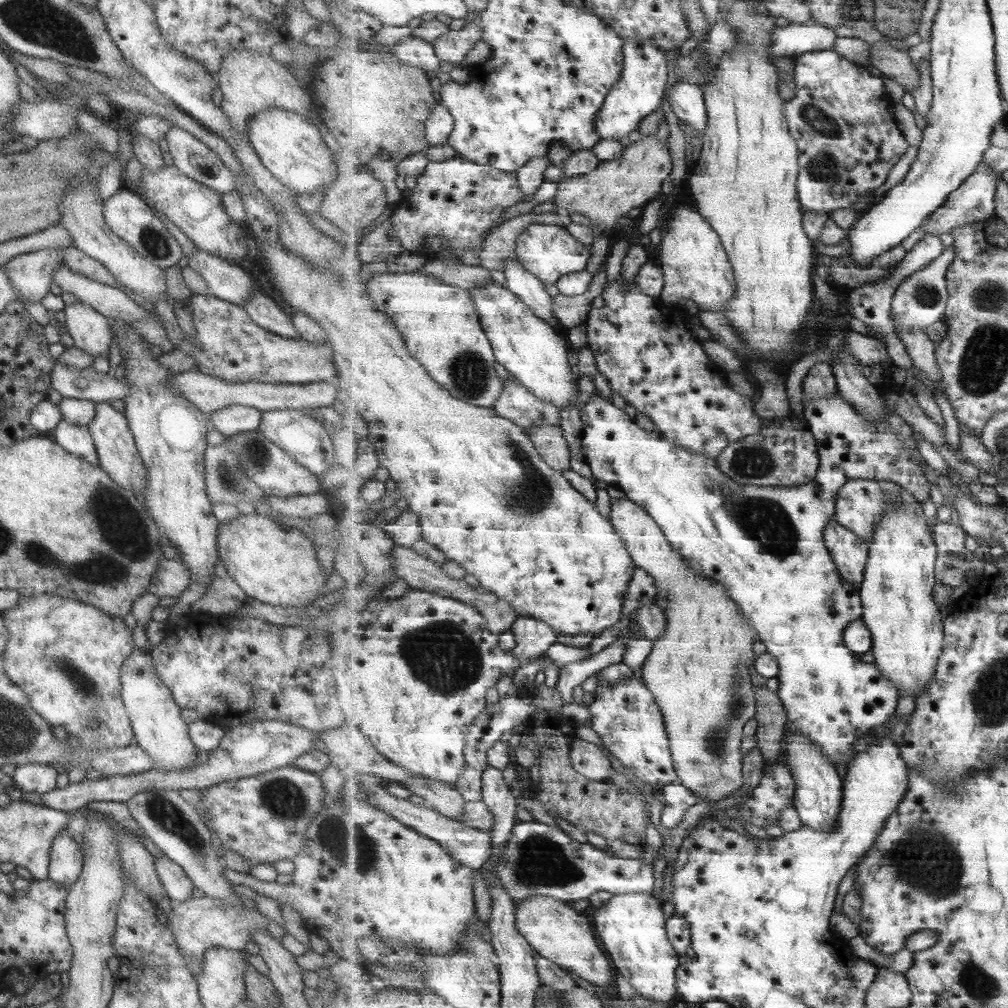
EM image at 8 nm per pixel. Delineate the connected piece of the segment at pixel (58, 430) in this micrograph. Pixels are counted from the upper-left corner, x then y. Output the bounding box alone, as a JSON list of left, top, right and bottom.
[51,417,99,466]

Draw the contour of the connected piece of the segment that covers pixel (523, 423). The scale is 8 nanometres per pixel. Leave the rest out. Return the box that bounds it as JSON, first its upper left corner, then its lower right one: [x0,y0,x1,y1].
[493,376,561,432]

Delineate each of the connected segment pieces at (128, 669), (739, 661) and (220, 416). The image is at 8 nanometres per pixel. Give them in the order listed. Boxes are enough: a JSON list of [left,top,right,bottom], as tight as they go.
[[119,646,197,771],[610,497,758,801],[207,405,261,437]]

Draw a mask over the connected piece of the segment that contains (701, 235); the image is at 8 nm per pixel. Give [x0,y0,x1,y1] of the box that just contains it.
[657,203,738,312]

